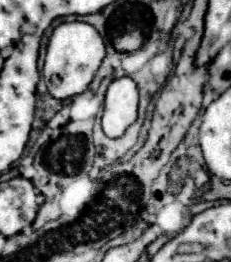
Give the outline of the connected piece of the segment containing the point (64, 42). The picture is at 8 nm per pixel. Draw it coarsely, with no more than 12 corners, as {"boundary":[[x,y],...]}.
{"boundary":[[62,22],[42,68],[60,100],[90,86],[104,56],[94,26]]}

